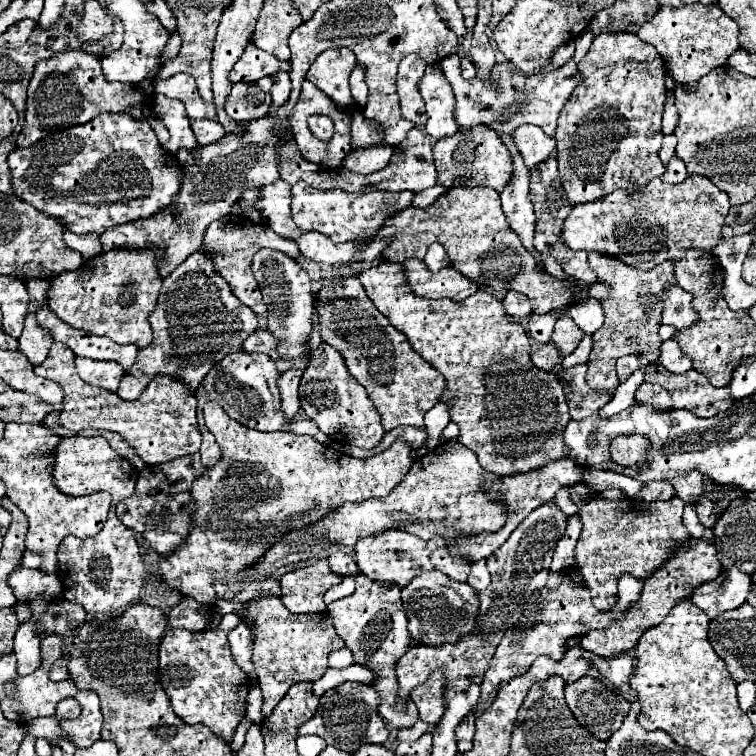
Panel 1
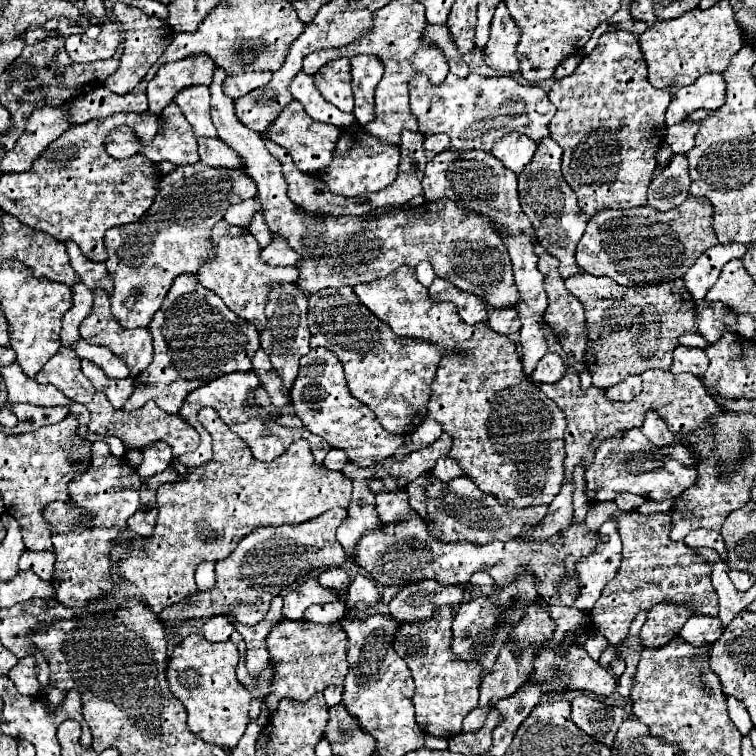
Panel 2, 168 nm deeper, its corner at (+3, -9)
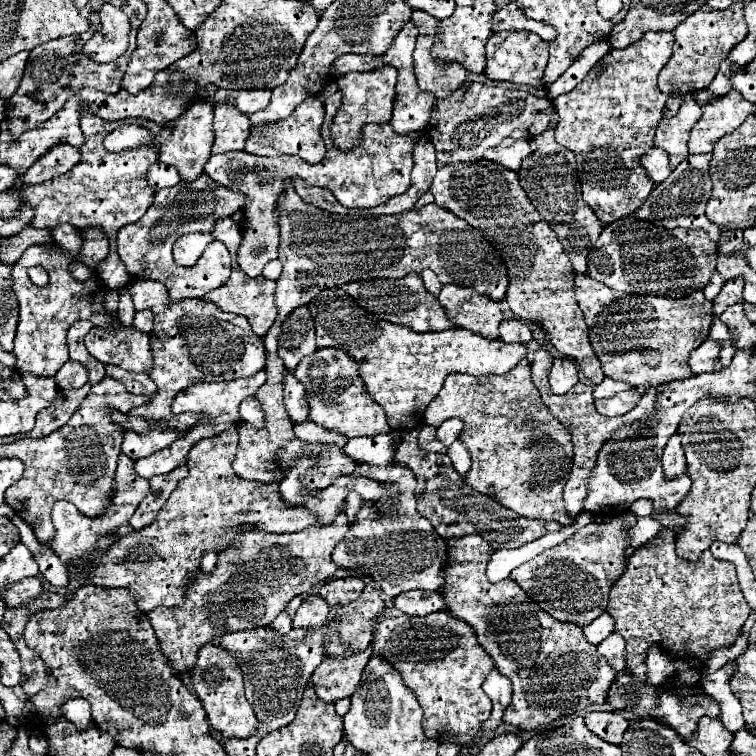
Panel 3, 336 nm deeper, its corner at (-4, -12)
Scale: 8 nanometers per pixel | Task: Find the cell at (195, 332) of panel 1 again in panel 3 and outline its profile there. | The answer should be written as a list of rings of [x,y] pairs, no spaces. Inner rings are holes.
[[[136,278],[128,284],[128,292],[132,296],[136,311],[150,310],[154,314],[154,330],[150,332],[150,348],[154,356],[154,368],[150,370],[150,378],[158,384],[158,392],[150,398],[150,404],[130,410],[130,416],[140,416],[150,420],[150,424],[166,424],[156,426],[146,434],[124,430],[122,452],[132,458],[146,458],[178,438],[178,432],[188,432],[196,426],[198,416],[192,413],[174,414],[170,404],[180,390],[190,388],[198,382],[228,382],[234,378],[254,376],[264,368],[266,350],[262,338],[258,338],[244,316],[228,314],[216,308],[212,302],[204,300],[170,300],[166,286],[154,280]]]

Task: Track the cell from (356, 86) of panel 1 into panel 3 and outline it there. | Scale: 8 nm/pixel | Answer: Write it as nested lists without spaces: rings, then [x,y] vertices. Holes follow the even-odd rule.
[[[384,66],[378,72],[348,72],[336,80],[342,92],[342,106],[332,122],[332,140],[340,150],[352,150],[362,140],[362,128],[370,122],[390,122],[392,102],[396,90],[396,68]]]

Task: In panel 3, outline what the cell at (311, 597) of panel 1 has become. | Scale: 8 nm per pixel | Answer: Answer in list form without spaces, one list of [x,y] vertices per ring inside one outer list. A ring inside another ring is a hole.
[[[316,594],[304,598],[302,606],[294,616],[294,628],[320,628],[328,618],[330,606]]]

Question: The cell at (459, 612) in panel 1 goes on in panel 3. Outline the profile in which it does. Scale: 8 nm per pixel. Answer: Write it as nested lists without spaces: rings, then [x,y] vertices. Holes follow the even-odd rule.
[[[412,590],[412,592],[402,592],[400,596],[396,596],[394,606],[400,612],[406,612],[410,616],[426,616],[430,612],[444,610],[444,598],[440,592]]]

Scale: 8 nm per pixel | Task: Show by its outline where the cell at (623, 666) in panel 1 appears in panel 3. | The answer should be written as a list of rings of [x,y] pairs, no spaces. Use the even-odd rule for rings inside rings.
[[[470,534],[464,536],[464,540],[450,538],[446,540],[446,548],[450,558],[446,558],[446,568],[442,570],[442,578],[446,580],[446,584],[440,588],[440,592],[444,594],[442,598],[446,600],[446,610],[474,628],[478,644],[494,660],[496,670],[508,676],[512,682],[514,694],[510,706],[504,712],[504,724],[514,726],[518,732],[538,732],[550,728],[552,722],[564,716],[606,702],[606,692],[616,676],[616,670],[608,664],[604,656],[598,654],[596,646],[584,638],[580,626],[574,626],[570,622],[558,622],[556,618],[552,618],[548,612],[538,608],[538,604],[534,604],[512,578],[490,582],[486,578],[486,564],[494,554],[494,548],[486,544],[482,536]]]

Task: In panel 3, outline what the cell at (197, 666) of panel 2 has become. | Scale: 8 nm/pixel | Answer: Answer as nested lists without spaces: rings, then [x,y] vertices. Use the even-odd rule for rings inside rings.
[[[206,644],[198,652],[198,662],[190,674],[192,686],[208,714],[210,726],[218,730],[224,738],[246,738],[254,734],[256,730],[256,714],[250,708],[246,696],[244,696],[244,682],[242,682],[242,672],[230,652],[226,652],[220,646]]]

